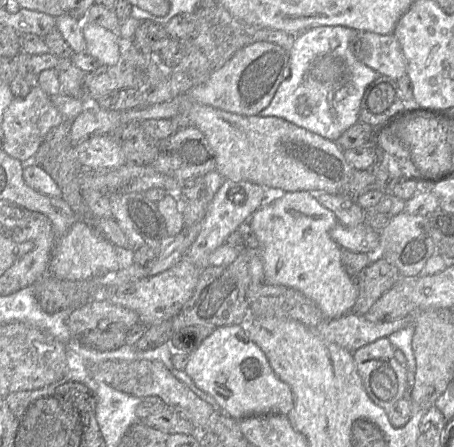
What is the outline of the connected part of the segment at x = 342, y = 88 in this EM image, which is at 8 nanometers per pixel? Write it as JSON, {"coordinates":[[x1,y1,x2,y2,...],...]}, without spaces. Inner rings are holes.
{"coordinates":[[318,26,298,35,289,51,290,75,279,85,270,104,258,116,282,118,336,142,344,131,359,121,364,92,381,75,360,62,351,51,350,42,357,32,359,30,344,26]]}

